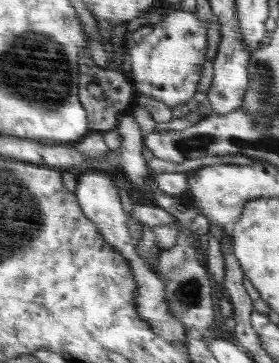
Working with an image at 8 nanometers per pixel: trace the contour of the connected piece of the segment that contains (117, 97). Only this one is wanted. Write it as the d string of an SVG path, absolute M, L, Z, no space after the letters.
M82 49L79 55L80 65L80 100L82 105L89 110L90 129L103 133L118 127L120 116L126 113L132 104L136 91L130 80L125 78L121 72L110 67L100 69L86 49Z

